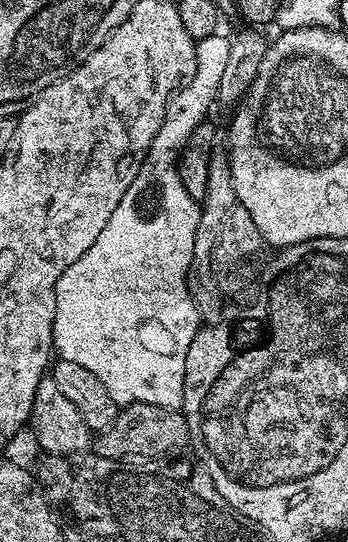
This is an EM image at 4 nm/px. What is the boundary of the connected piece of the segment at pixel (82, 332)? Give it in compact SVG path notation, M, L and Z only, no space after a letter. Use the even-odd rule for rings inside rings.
M224 34L202 38L195 41L195 45L196 72L192 76L190 87L196 91L197 100L194 93L184 92L185 90L177 91L169 100L160 133L154 138L134 182L130 182L130 190L126 190L126 194L122 194L122 202L118 202L118 210L114 210L106 230L100 235L100 240L93 248L86 250L86 254L82 254L82 258L78 258L78 262L74 262L74 266L67 268L62 274L62 278L58 278L56 283L56 313L52 327L52 346L55 355L66 362L78 362L78 366L86 366L86 370L90 370L90 374L96 375L98 382L102 382L102 386L106 386L106 390L110 390L110 398L114 398L117 406L153 404L154 406L179 409L183 402L183 375L186 374L187 351L190 348L191 340L195 338L196 332L202 327L200 311L196 308L192 296L188 292L188 276L194 254L195 231L199 228L201 205L196 198L191 197L186 192L186 187L180 179L178 161L181 159L181 153L188 147L188 139L191 138L192 132L205 123L204 115L208 112L208 103L211 102L212 95L217 95L220 92L220 83L224 77L224 71L230 66L233 55L229 37L224 37Z

